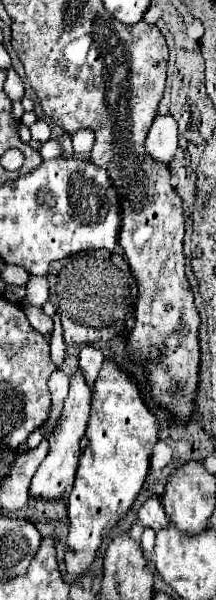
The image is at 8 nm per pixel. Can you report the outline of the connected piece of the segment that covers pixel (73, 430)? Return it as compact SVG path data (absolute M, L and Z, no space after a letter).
M77 371L71 377L71 389L69 389L69 395L67 395L65 405L63 405L63 415L61 415L55 431L49 437L49 453L47 453L45 461L39 465L37 473L31 479L29 497L47 499L47 501L59 501L71 491L73 481L75 481L77 463L79 463L79 441L81 441L81 437L85 435L85 429L87 429L89 407L91 407L91 391L85 385L83 373Z

